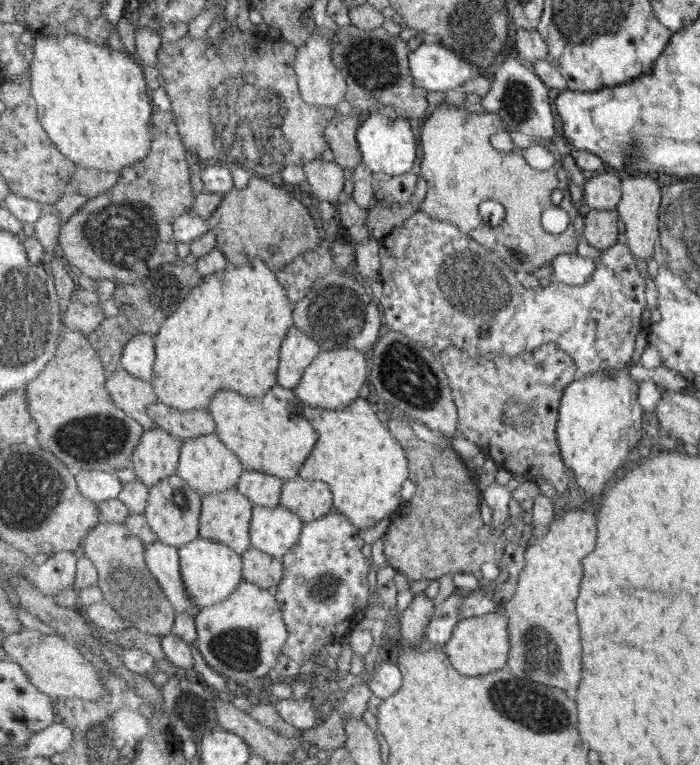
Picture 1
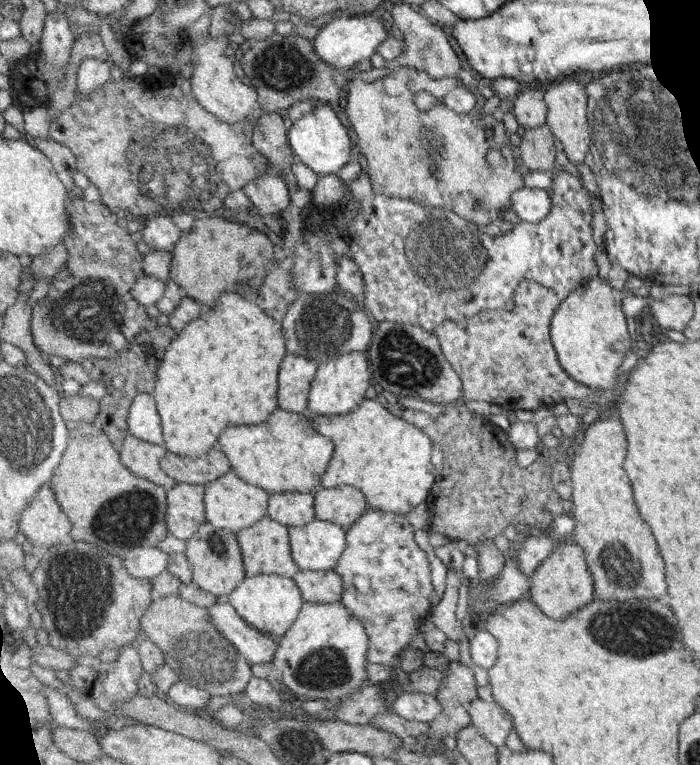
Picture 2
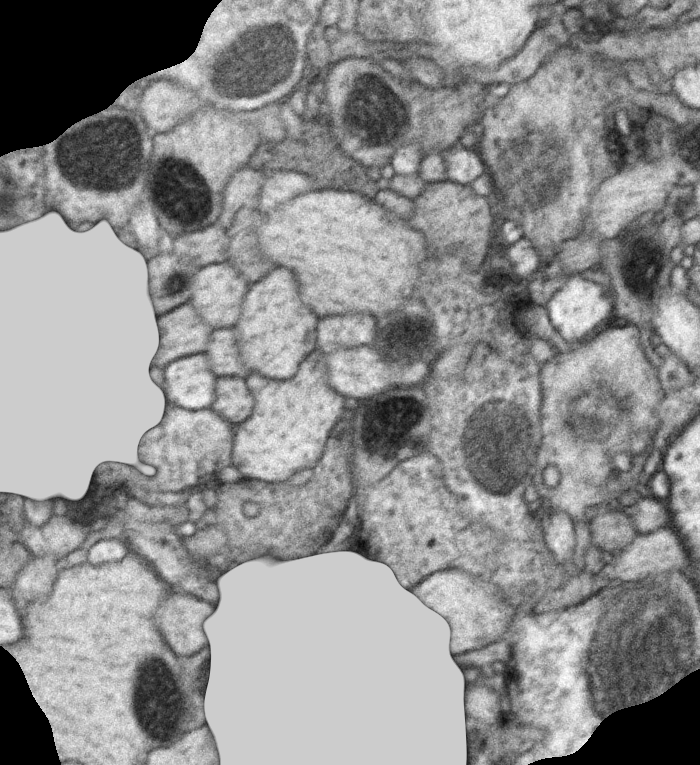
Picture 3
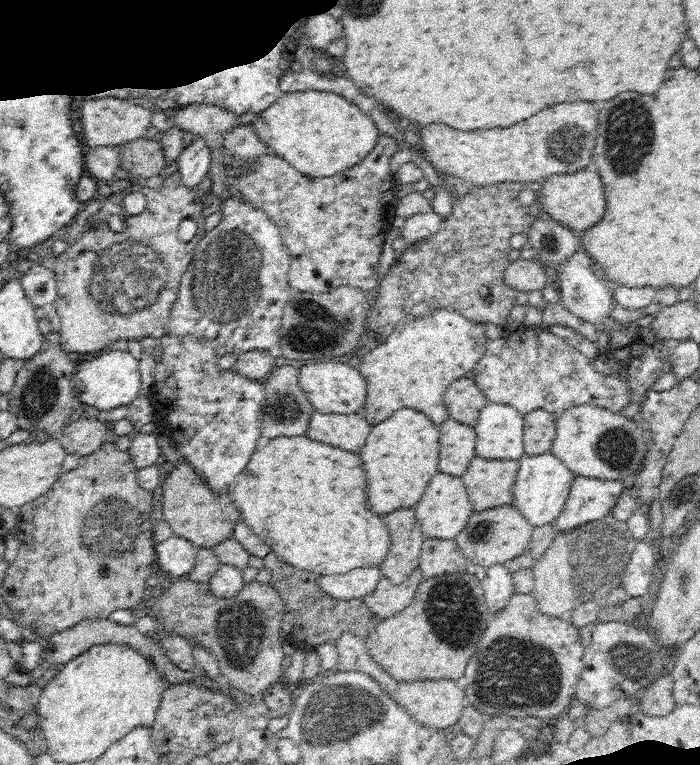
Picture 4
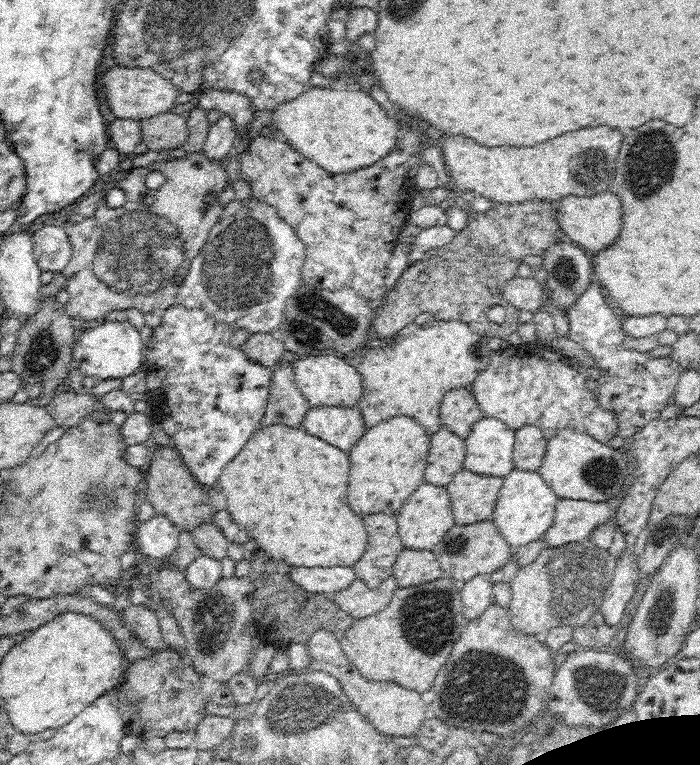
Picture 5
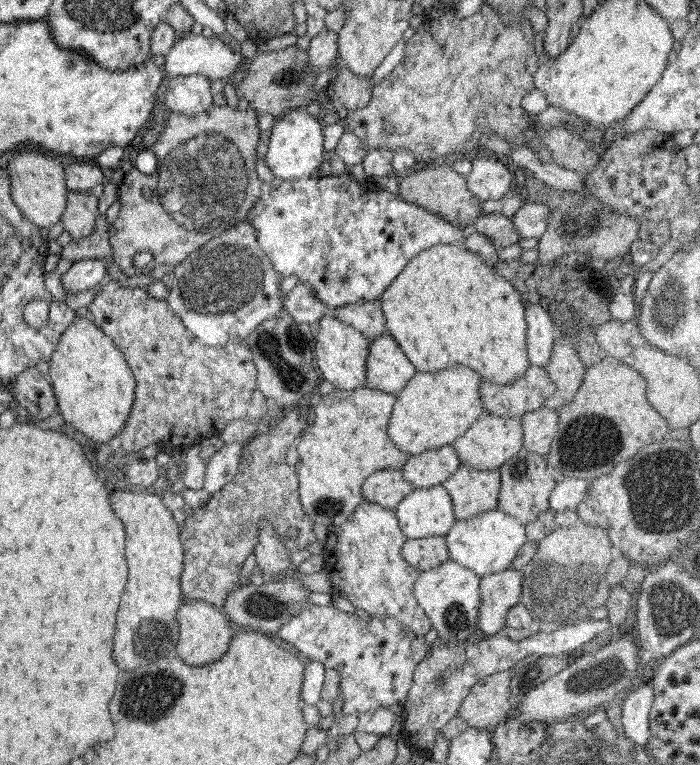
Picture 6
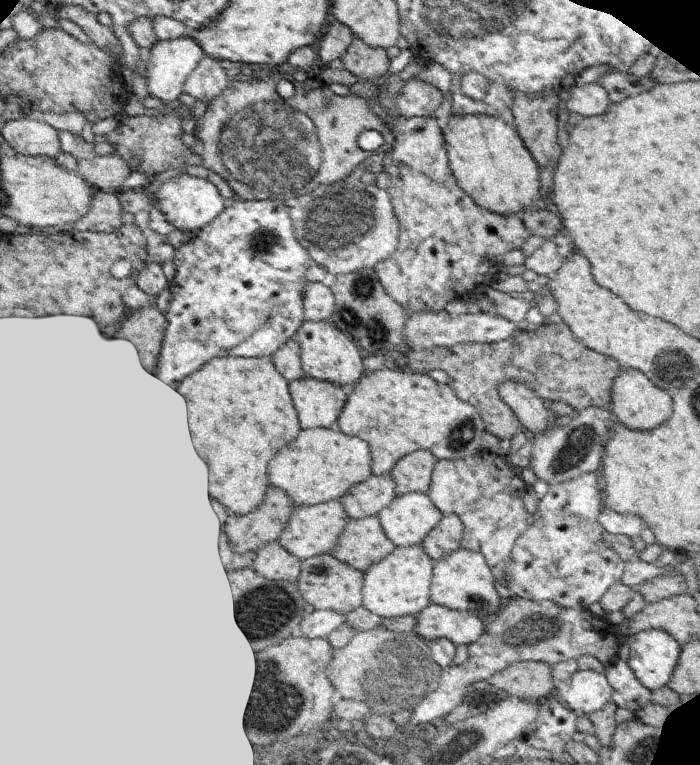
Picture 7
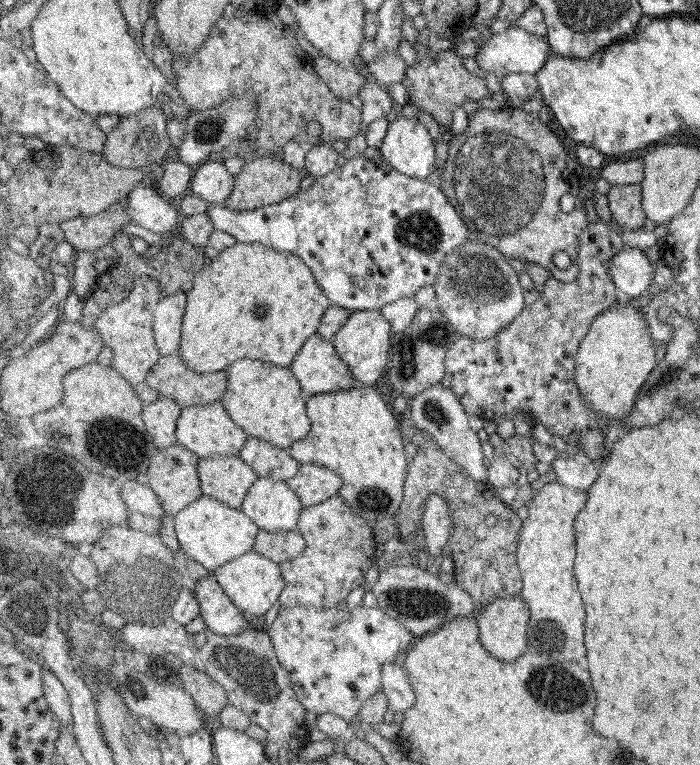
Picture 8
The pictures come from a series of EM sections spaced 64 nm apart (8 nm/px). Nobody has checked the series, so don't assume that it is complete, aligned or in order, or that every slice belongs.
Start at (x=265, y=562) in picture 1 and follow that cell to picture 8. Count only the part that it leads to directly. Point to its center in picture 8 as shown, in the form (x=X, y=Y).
(x=281, y=546)

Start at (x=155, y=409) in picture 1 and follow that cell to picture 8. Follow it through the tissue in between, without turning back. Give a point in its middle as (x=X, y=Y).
(x=172, y=377)

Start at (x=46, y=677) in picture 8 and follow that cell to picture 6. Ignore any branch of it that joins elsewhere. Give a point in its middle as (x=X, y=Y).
(x=632, y=716)

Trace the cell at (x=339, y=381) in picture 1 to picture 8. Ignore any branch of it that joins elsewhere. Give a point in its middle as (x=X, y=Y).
(x=365, y=342)

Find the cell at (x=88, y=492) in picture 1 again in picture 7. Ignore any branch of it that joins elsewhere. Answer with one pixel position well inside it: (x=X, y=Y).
(x=322, y=622)

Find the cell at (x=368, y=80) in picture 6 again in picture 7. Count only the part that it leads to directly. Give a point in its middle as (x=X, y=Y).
(x=105, y=215)

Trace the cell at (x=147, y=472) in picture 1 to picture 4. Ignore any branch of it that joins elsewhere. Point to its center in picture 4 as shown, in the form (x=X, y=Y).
(x=438, y=555)

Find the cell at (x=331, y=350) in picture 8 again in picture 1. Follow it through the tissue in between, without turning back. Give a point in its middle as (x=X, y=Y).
(x=300, y=351)

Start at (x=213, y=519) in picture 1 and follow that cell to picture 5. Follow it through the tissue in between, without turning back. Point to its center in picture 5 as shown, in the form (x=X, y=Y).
(x=473, y=496)

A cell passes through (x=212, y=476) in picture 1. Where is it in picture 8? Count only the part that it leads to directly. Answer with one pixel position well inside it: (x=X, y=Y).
(x=207, y=430)

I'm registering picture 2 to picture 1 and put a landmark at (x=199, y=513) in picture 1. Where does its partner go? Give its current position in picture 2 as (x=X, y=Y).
(x=240, y=558)

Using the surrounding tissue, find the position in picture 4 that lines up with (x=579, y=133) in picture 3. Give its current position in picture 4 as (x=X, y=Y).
(x=55, y=550)

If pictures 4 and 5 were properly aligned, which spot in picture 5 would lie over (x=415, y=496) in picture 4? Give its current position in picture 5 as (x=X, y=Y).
(x=402, y=502)

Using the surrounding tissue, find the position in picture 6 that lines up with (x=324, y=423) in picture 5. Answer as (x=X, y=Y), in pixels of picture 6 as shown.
(x=387, y=353)

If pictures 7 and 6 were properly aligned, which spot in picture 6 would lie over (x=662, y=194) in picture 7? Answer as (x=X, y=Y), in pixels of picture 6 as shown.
(x=15, y=530)

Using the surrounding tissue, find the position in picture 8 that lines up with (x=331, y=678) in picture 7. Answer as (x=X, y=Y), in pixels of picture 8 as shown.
(x=97, y=537)

